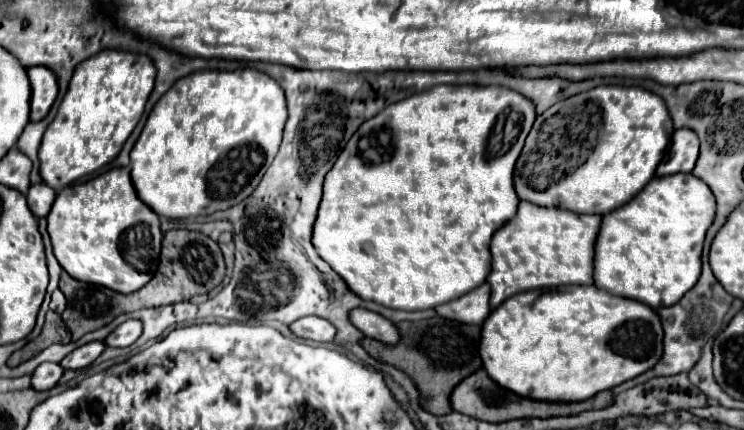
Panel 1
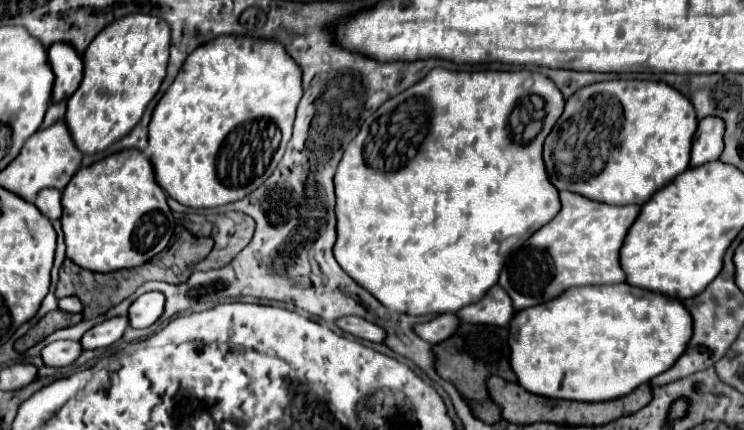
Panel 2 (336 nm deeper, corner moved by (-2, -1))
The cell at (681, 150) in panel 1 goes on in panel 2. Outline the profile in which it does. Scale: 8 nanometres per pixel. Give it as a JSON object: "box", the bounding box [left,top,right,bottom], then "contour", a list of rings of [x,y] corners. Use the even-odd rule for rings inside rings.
{"box":[692,117,724,165],"contour":[[[704,117],[692,141],[692,165],[716,161],[724,149],[724,121],[720,117]]]}

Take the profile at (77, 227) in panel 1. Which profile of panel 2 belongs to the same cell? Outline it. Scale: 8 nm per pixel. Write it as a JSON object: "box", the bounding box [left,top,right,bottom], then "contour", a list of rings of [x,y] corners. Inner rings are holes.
{"box":[62,149,174,273],"contour":[[[122,149],[90,167],[78,169],[62,191],[62,231],[66,241],[66,257],[76,261],[76,265],[100,273],[118,271],[124,267],[138,267],[158,255],[170,241],[174,233],[174,217],[166,203],[164,189],[154,179],[154,167],[150,159],[138,149]]]}

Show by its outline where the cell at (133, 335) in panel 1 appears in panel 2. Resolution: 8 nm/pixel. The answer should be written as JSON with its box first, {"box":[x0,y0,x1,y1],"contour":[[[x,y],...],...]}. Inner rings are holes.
{"box":[128,291,164,329],"contour":[[[158,291],[144,293],[130,305],[130,313],[128,313],[130,327],[146,329],[154,321],[158,321],[162,311],[164,311],[164,295]]]}

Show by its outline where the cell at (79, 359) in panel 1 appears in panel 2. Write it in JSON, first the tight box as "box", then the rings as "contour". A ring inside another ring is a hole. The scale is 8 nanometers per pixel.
{"box":[80,315,128,349],"contour":[[[124,315],[106,319],[106,321],[94,325],[88,333],[84,333],[84,337],[82,337],[80,343],[82,343],[84,349],[108,347],[108,345],[116,343],[124,335],[126,327],[128,327],[128,317],[124,317]]]}

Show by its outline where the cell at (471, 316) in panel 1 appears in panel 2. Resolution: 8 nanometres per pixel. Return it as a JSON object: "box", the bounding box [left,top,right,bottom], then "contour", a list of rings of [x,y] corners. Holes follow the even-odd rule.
{"box":[458,285,516,327],"contour":[[[494,285],[492,289],[488,289],[488,293],[478,303],[460,309],[458,317],[466,323],[484,323],[484,325],[506,327],[510,323],[510,319],[514,317],[514,313],[516,311],[512,307],[508,293],[504,293],[504,289],[500,289],[500,285]]]}

